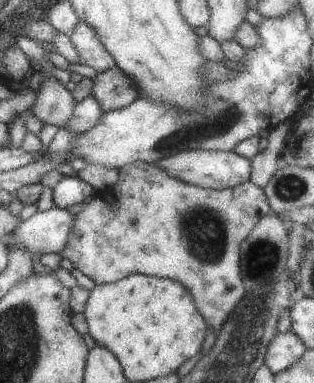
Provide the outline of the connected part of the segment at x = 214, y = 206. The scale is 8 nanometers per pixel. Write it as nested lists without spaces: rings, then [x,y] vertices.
[[[135,161],[119,168],[116,184],[113,187],[97,192],[93,200],[87,202],[87,206],[73,215],[72,229],[65,241],[65,246],[58,254],[61,256],[61,259],[67,258],[73,268],[77,268],[83,276],[87,276],[95,285],[110,283],[133,273],[163,277],[180,282],[181,286],[184,286],[185,290],[190,294],[193,306],[200,312],[207,328],[211,328],[216,334],[246,293],[240,277],[238,246],[247,234],[249,234],[249,231],[256,225],[256,222],[269,212],[271,212],[270,206],[261,187],[253,184],[249,180],[226,189],[204,189],[203,187],[196,187],[187,184],[185,181],[181,182],[176,178],[170,177],[168,173],[159,170],[159,167],[156,167],[153,163]]]

